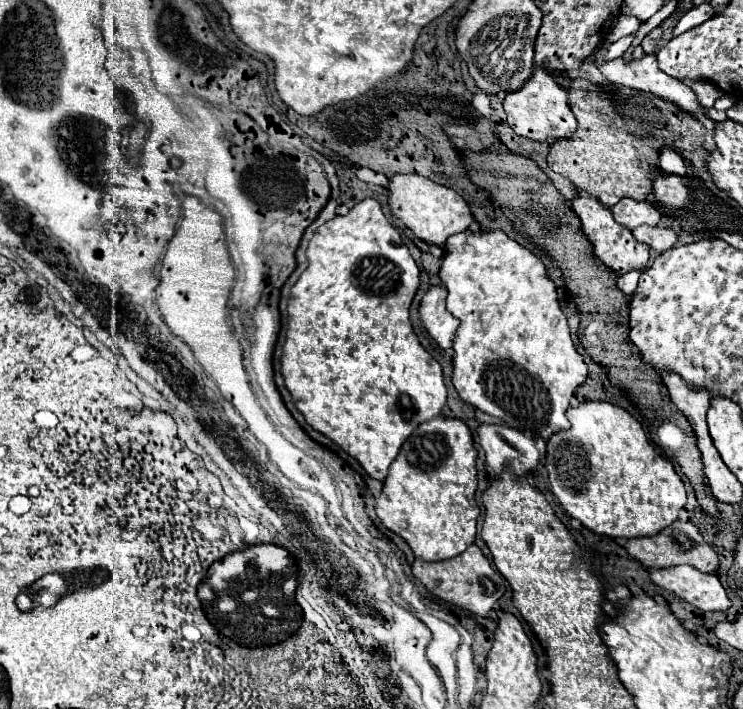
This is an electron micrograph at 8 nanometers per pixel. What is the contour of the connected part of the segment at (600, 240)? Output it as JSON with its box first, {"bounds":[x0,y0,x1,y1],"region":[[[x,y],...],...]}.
{"bounds":[570,195,650,275],"region":[[[590,195],[590,197],[574,197],[574,199],[570,201],[570,205],[572,205],[572,211],[580,217],[580,221],[582,221],[582,231],[588,235],[590,243],[594,245],[596,257],[598,257],[604,265],[608,265],[610,269],[614,269],[618,275],[622,275],[622,273],[626,273],[626,271],[630,271],[630,269],[640,269],[640,271],[642,271],[642,269],[646,267],[650,247],[646,247],[644,243],[638,243],[628,227],[618,225],[618,223],[614,221],[614,217],[612,217],[612,209],[606,207],[606,205],[602,205],[602,203],[598,201],[598,197],[592,197],[592,195]]]}

